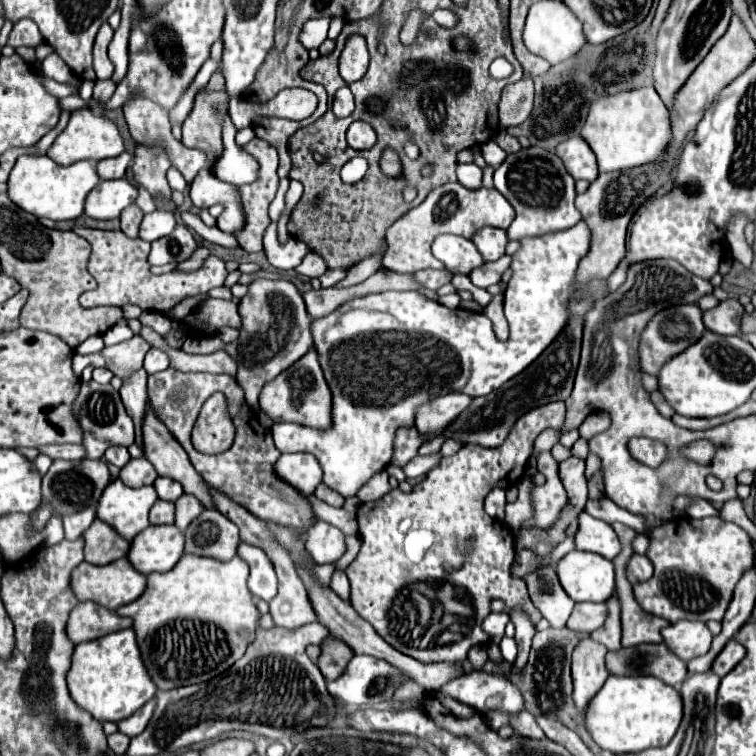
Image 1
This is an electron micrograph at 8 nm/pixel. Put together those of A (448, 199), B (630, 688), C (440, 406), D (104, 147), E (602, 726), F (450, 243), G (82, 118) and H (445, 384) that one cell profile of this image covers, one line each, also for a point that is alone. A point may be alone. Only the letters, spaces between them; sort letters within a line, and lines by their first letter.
A
B E
C
D G
F
H

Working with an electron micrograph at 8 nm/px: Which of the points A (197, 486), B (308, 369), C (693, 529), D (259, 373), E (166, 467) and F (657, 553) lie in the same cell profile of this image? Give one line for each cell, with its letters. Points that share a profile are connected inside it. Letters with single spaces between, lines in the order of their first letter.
A E
B
C F
D

